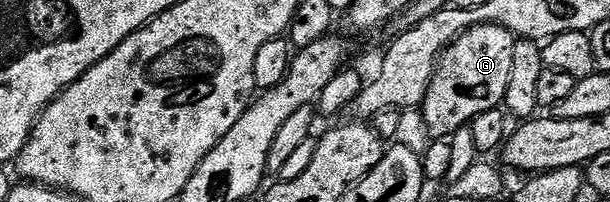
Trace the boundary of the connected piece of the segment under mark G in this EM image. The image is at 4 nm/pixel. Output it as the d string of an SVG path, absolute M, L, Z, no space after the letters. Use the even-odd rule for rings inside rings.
M477 25L444 50L434 66L426 98L420 106L431 138L449 139L456 131L467 128L478 115L505 102L515 40L513 33L499 25Z

